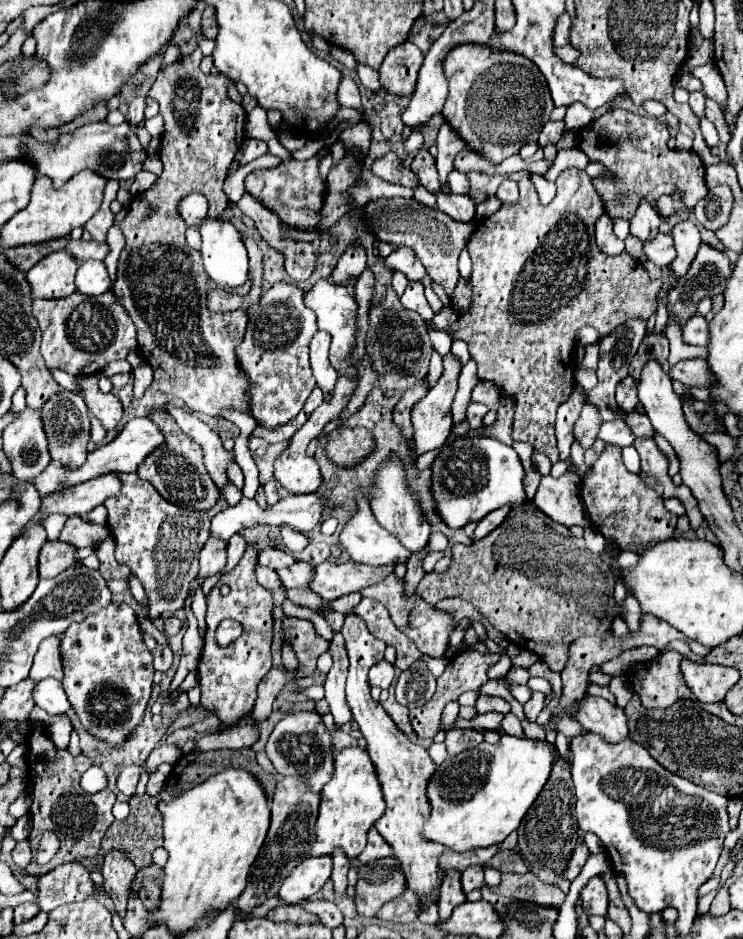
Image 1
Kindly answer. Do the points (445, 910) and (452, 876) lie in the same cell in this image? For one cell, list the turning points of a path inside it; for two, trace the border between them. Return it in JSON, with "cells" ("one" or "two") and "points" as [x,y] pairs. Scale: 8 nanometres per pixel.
{"cells":"one","points":[[445,886]]}

